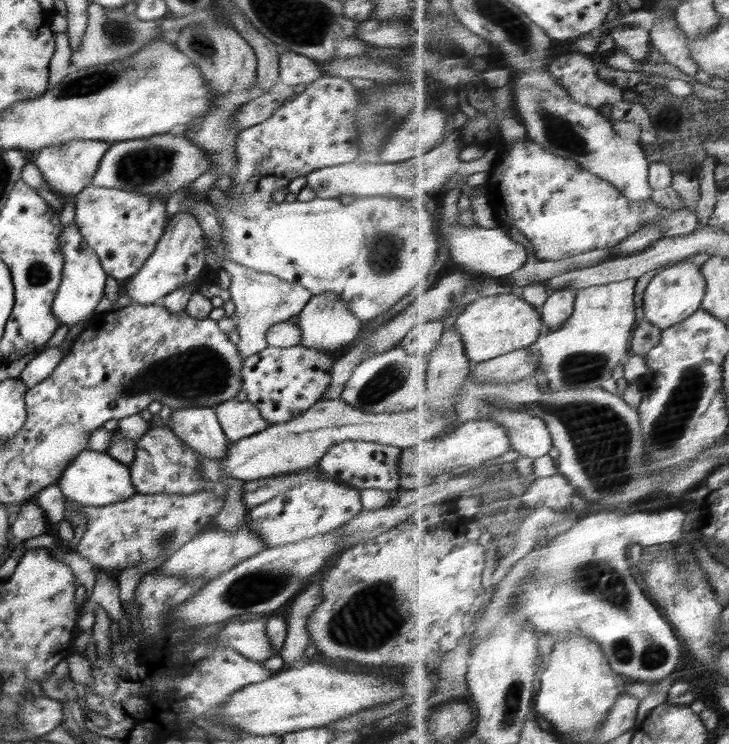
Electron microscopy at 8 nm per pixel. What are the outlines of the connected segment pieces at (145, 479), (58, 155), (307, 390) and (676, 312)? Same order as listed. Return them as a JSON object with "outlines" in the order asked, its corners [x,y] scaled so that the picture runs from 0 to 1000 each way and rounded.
{"outlines":[[[[206,573],[192,587],[184,606],[184,620],[178,624],[180,647],[187,661],[213,665],[258,665],[266,661],[289,659],[292,648],[277,641],[274,616],[277,613],[241,586],[233,574]]],[[[123,187],[88,190],[80,195],[60,198],[55,202],[49,216],[45,219],[55,227],[60,243],[63,243],[66,253],[71,258],[88,267],[102,265],[126,247],[126,238],[132,234],[137,214],[143,210],[152,192],[151,190]]],[[[410,462],[395,468],[366,465],[342,480],[333,480],[332,523],[370,570],[392,567],[436,542],[453,517],[453,500],[461,480]]],[[[936,351],[930,355],[920,355],[909,360],[885,388],[885,429],[914,444],[938,434],[951,423],[964,415],[973,386],[971,374],[964,367],[966,355]]]]}

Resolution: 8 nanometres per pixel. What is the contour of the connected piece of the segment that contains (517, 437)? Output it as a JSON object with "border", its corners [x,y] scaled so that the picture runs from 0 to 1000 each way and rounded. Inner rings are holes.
{"border":[[[680,551],[672,563],[680,563],[697,574],[702,603],[716,612],[735,617],[754,610],[760,602],[760,589],[754,583],[752,567],[728,554]]]}

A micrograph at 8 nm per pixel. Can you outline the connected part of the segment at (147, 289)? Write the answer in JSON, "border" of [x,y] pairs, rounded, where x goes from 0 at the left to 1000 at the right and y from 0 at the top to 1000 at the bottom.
{"border":[[[261,285],[239,286],[219,324],[213,329],[209,341],[195,353],[185,371],[173,376],[167,394],[178,401],[178,406],[193,411],[215,410],[233,392],[244,391],[257,383],[272,382],[280,366],[280,312],[272,296]]]}

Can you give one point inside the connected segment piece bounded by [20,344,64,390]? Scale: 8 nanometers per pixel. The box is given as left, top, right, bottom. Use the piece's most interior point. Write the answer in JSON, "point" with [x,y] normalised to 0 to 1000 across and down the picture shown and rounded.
{"point":[55,493]}

